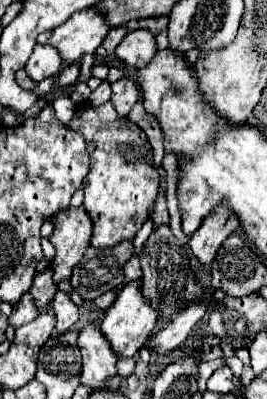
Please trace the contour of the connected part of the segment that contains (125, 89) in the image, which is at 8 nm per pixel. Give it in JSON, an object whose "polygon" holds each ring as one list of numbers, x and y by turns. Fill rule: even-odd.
{"polygon":[[121,78,117,82,111,84,111,102,115,106,115,110,119,112,119,116,127,116,133,108,133,104,141,98,139,94,139,88,133,80,129,78]]}

